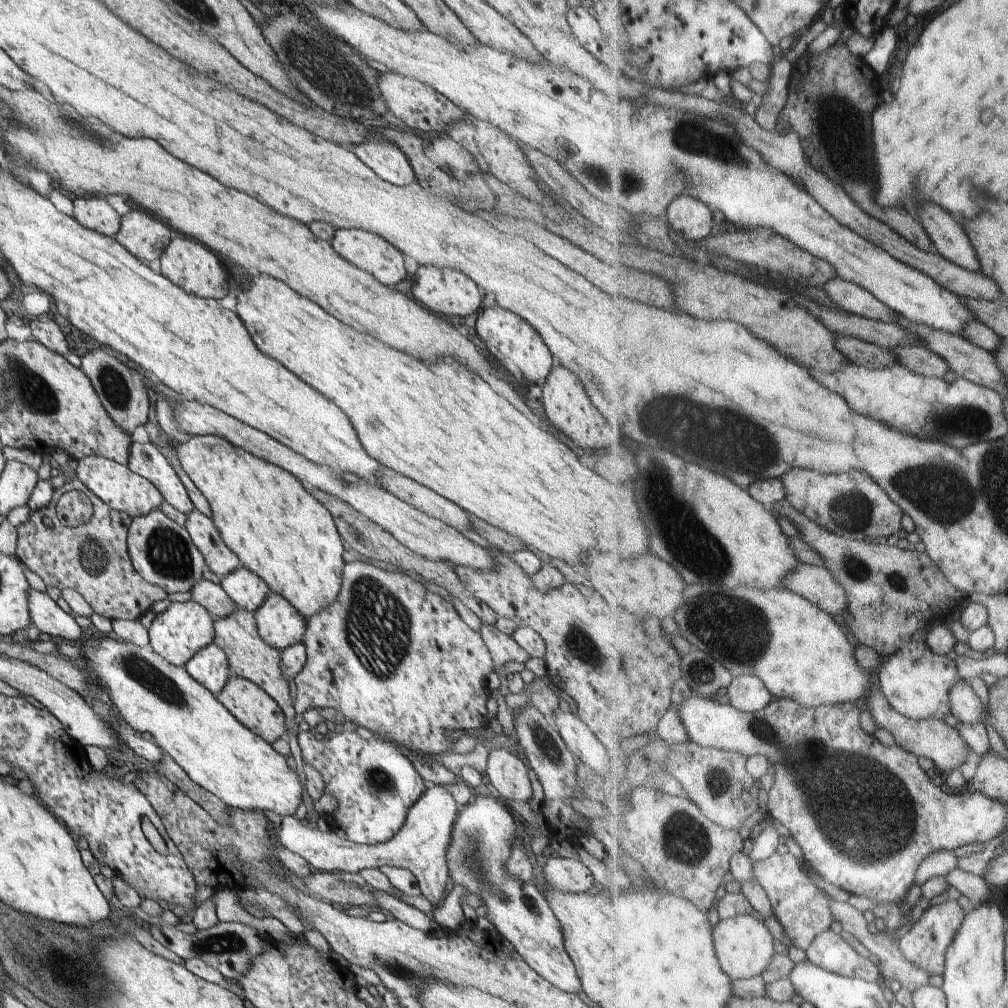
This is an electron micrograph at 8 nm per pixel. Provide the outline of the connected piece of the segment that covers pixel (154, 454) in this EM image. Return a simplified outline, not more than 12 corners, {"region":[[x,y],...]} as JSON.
{"region":[[132,443],[128,468],[182,514],[195,510],[173,466],[154,444]]}

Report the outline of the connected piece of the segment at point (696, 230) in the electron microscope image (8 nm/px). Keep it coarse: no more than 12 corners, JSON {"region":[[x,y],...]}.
{"region":[[691,195],[666,218],[692,244],[713,236],[714,208]]}

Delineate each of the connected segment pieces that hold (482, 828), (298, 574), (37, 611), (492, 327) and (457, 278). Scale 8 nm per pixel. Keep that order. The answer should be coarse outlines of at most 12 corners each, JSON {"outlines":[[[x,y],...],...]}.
{"outlines":[[[503,800],[460,807],[448,868],[488,920],[562,992],[582,984],[537,881],[506,876]],[[220,436],[173,446],[243,567],[306,620],[340,592],[332,514]],[[30,589],[30,616],[40,633],[70,644],[82,628],[47,593]],[[484,308],[476,332],[514,383],[540,387],[552,356],[520,316]],[[421,266],[413,298],[434,314],[470,316],[483,300],[463,272]]]}

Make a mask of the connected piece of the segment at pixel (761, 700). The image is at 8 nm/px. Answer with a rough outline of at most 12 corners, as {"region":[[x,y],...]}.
{"region":[[754,674],[739,675],[727,689],[730,703],[762,711],[777,700]]}

